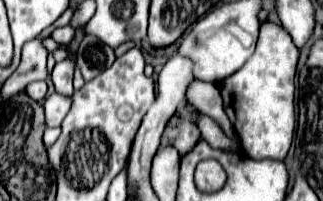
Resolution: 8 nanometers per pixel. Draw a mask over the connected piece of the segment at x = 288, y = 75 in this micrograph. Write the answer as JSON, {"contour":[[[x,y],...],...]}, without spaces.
{"contour":[[[263,23],[257,49],[251,59],[231,77],[219,83],[225,113],[241,139],[241,147],[251,159],[283,161],[295,131],[295,67],[299,49],[287,31],[275,23]]]}

